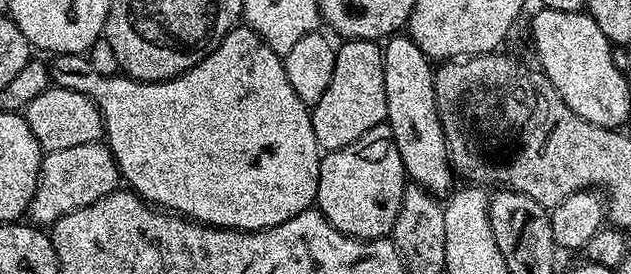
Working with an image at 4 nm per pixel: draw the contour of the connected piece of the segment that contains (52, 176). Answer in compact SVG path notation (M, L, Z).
M100 141L89 145L76 145L74 149L57 149L44 154L43 164L39 170L37 189L33 193L33 201L29 208L29 219L35 225L50 225L61 217L81 209L85 205L93 205L101 197L105 197L120 186L119 166L113 153L107 148L106 142Z

